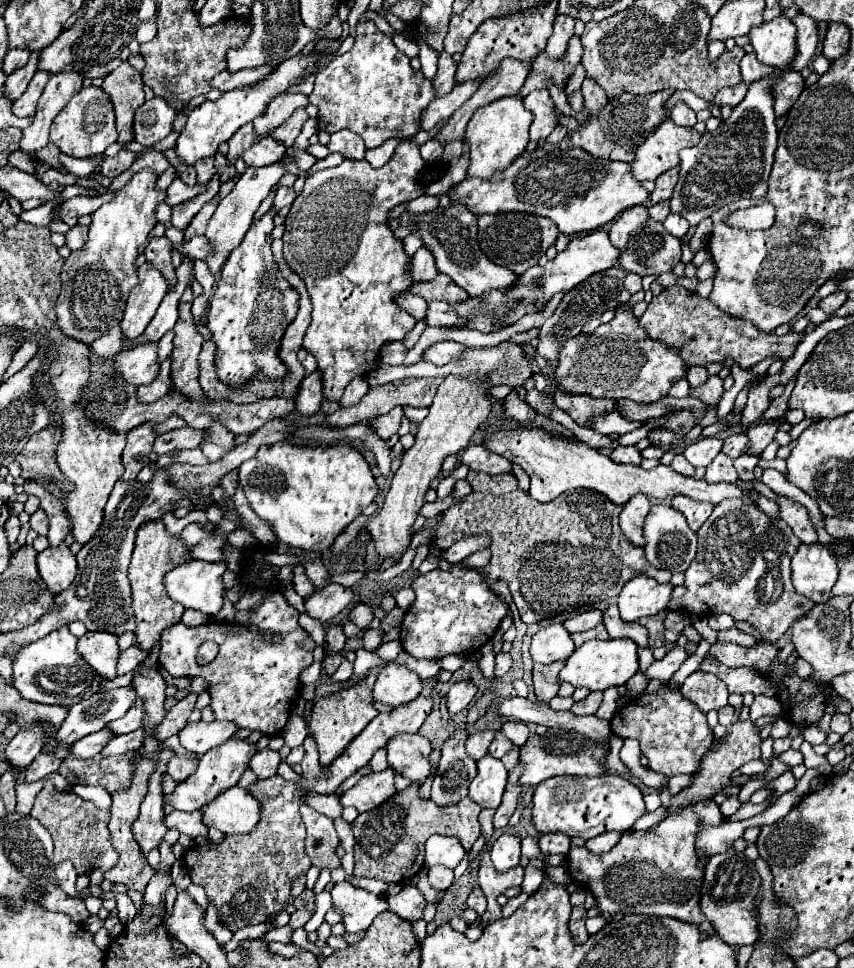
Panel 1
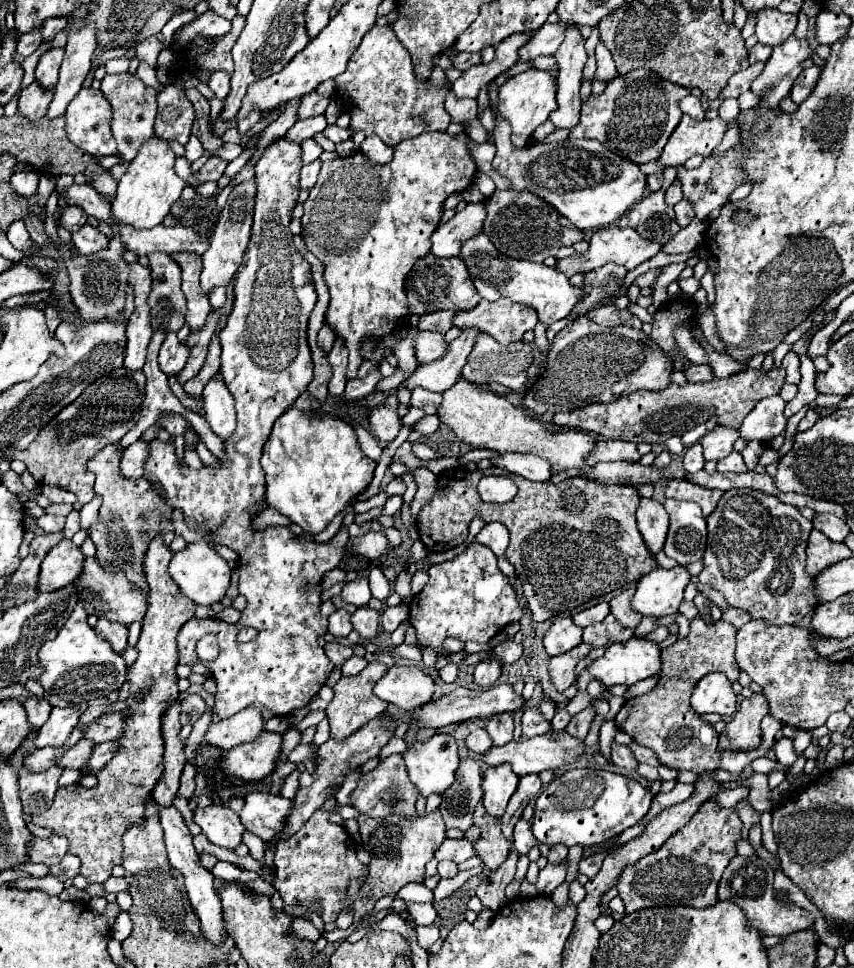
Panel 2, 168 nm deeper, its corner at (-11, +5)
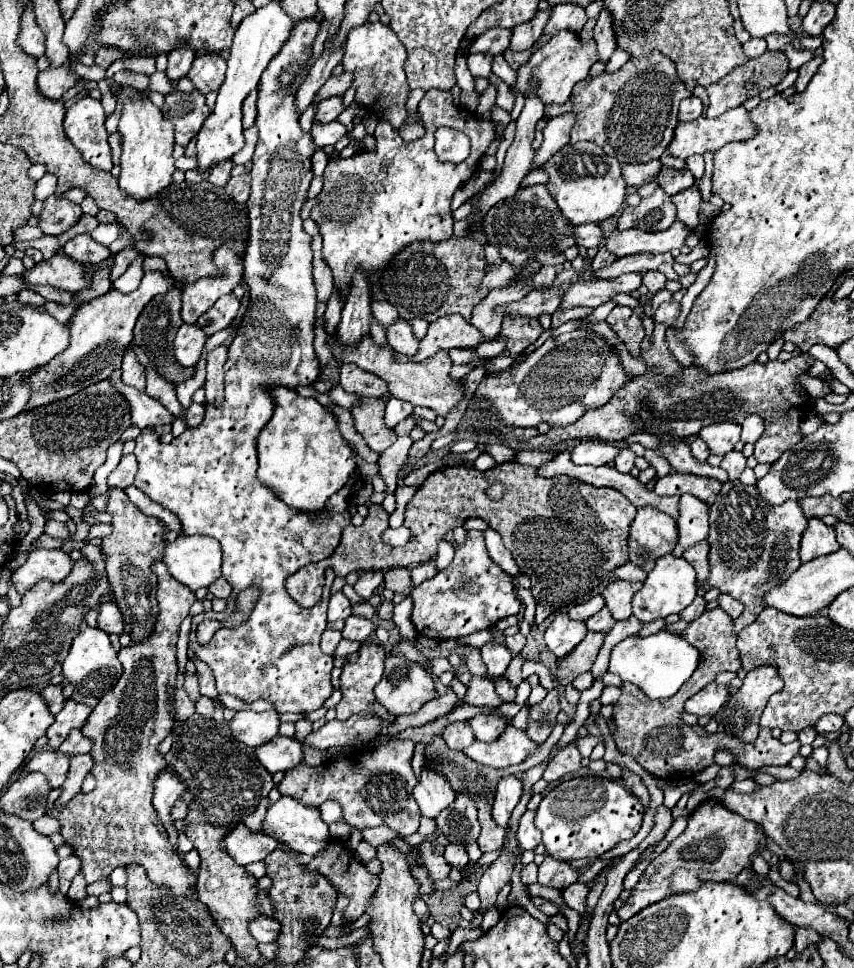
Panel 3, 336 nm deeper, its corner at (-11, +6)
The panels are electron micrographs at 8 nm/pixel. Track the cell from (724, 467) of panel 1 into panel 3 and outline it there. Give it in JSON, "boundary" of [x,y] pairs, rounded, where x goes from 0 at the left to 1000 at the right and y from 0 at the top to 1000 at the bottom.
{"boundary":[[[855,466],[855,468],[848,470],[843,482],[850,485],[852,497],[862,497],[867,493],[867,489],[874,485],[874,472],[869,468],[864,468],[864,466]]]}

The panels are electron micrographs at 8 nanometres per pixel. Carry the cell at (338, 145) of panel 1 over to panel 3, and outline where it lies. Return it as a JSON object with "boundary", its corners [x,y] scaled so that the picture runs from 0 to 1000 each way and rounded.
{"boundary":[[[398,125],[365,129],[365,142],[370,152],[389,152],[403,139],[405,139],[405,131]]]}

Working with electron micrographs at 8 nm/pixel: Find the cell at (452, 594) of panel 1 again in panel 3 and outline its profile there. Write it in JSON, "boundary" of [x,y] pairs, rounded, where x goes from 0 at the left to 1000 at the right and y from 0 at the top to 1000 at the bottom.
{"boundary":[[[548,549],[543,561],[532,561],[529,582],[513,590],[508,598],[494,600],[482,611],[482,644],[492,656],[508,658],[513,662],[529,658],[546,658],[550,654],[574,650],[581,642],[607,635],[611,623],[607,621],[600,604],[600,596],[590,592],[571,573],[564,549]]]}

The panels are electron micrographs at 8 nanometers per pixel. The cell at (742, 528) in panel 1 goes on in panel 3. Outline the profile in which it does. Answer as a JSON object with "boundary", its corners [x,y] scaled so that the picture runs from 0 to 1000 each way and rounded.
{"boundary":[[[867,497],[859,499],[848,499],[843,509],[838,511],[838,518],[831,522],[831,596],[829,604],[841,606],[845,613],[855,613],[859,619],[869,621],[874,625],[871,633],[859,639],[859,652],[867,654],[871,648],[876,648],[883,637],[895,629],[892,625],[892,615],[906,606],[920,600],[934,586],[937,586],[937,575],[934,575],[934,563],[937,563],[937,553],[944,546],[946,536],[941,534],[934,518],[920,518],[916,522],[899,522],[892,518],[888,511],[888,505],[883,501],[869,501]]]}

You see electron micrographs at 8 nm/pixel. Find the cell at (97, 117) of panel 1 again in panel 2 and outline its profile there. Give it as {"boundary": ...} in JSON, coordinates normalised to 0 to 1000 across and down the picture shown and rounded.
{"boundary":[[[96,91],[89,97],[89,101],[80,107],[80,114],[77,114],[75,122],[77,122],[80,145],[84,149],[89,149],[94,155],[103,157],[110,163],[136,159],[136,143],[131,143],[131,132],[129,132],[131,110],[129,110],[129,105],[122,101],[122,97],[117,93],[112,93],[112,91]]]}

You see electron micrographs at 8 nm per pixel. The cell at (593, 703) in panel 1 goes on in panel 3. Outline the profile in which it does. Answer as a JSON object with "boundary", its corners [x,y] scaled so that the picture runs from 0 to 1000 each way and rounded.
{"boundary":[[[667,768],[663,774],[658,774],[658,776],[642,788],[642,792],[639,792],[639,796],[637,796],[637,805],[639,805],[642,809],[646,809],[646,807],[656,807],[658,803],[663,803],[663,801],[667,801],[667,799],[674,799],[674,796],[679,794],[679,784],[681,784],[681,782],[679,782],[674,770]]]}

